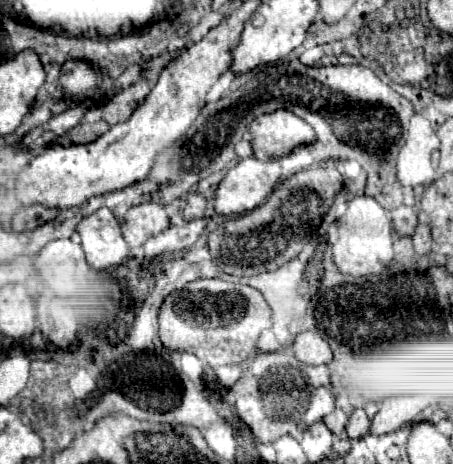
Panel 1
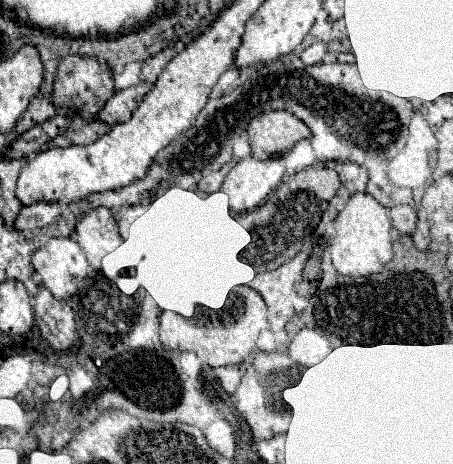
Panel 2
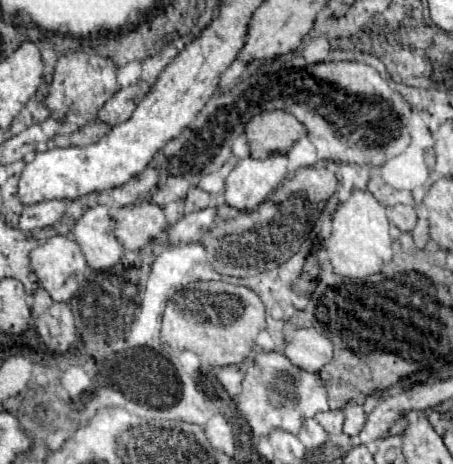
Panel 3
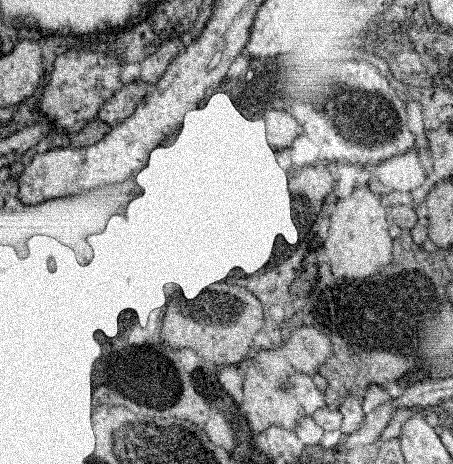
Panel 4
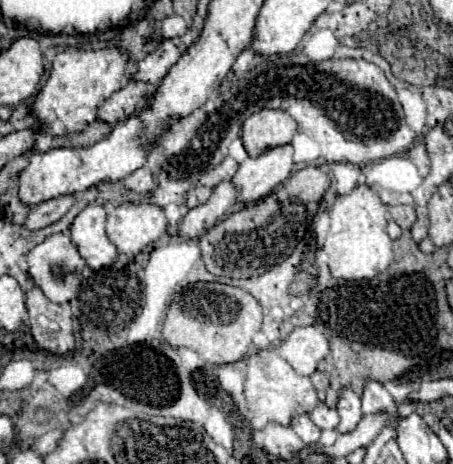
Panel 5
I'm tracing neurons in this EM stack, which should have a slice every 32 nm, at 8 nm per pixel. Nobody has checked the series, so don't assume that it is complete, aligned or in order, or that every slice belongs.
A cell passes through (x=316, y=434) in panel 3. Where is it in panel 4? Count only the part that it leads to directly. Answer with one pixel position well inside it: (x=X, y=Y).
(x=309, y=432)

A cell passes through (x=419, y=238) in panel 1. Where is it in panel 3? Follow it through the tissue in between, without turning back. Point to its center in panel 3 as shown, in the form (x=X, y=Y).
(x=420, y=234)

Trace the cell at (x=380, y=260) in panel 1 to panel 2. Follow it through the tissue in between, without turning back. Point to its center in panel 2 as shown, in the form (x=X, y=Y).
(x=362, y=248)

